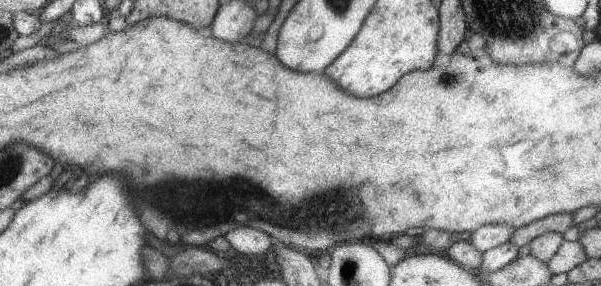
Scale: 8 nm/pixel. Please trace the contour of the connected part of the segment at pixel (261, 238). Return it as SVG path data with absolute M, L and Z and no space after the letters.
M244 225L228 231L224 240L235 252L247 258L269 252L274 242L266 233Z

